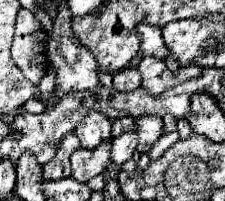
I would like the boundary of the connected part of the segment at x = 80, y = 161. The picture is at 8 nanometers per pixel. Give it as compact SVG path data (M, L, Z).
M111 141L101 143L101 147L95 149L83 149L79 147L71 155L71 179L77 181L89 181L91 177L99 175L109 165L109 153L111 153Z

